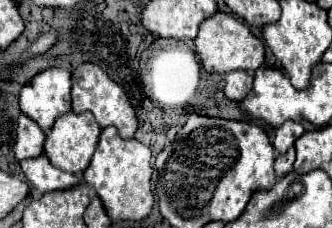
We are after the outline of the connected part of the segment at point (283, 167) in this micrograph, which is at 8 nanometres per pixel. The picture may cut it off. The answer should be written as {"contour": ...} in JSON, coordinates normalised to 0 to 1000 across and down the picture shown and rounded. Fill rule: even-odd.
{"contour":[[[883,645],[864,671],[834,680],[834,697],[828,697],[828,768],[834,768],[834,785],[846,785],[852,768],[883,750],[883,706],[889,706],[889,654]]]}

